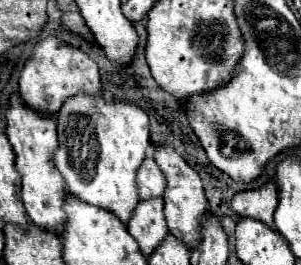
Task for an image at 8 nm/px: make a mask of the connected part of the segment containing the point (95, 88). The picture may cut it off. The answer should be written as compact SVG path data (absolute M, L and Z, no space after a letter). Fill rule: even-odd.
M56 36L40 40L32 48L30 60L24 64L22 74L20 74L20 96L22 96L22 100L38 112L56 116L62 102L80 90L88 92L88 94L96 94L102 90L98 64L84 50L80 50L72 44L66 44L64 40L60 40Z

